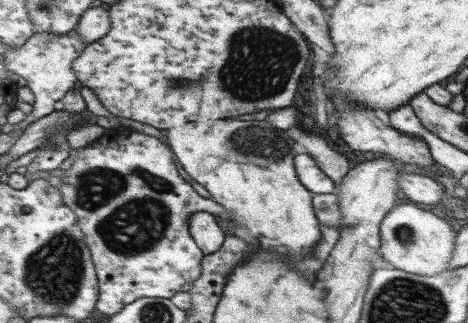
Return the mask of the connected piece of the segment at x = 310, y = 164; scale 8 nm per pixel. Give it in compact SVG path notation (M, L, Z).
M299 154L296 159L301 181L316 194L336 193L338 183L317 163L311 154Z

